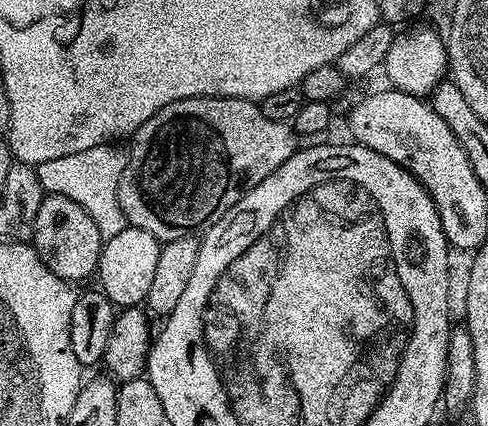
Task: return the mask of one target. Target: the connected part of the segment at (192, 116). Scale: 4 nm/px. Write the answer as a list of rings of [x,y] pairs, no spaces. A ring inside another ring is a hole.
[[[250,98],[177,100],[173,104],[161,108],[161,112],[157,112],[149,120],[145,120],[145,124],[141,124],[141,128],[135,131],[130,142],[131,150],[129,149],[127,154],[127,167],[124,168],[124,174],[119,181],[119,203],[130,225],[149,232],[154,238],[159,239],[160,243],[177,240],[181,236],[198,231],[199,225],[202,227],[204,224],[221,220],[221,216],[225,216],[225,212],[229,212],[229,208],[233,208],[233,204],[237,204],[237,200],[241,200],[241,196],[245,192],[249,192],[254,186],[261,184],[261,180],[265,180],[265,176],[273,176],[273,172],[277,172],[277,168],[281,168],[281,164],[285,164],[285,160],[289,160],[289,156],[293,156],[297,149],[297,135],[294,129],[286,122],[269,120],[269,116],[265,116],[265,112],[261,112],[258,101]]]

